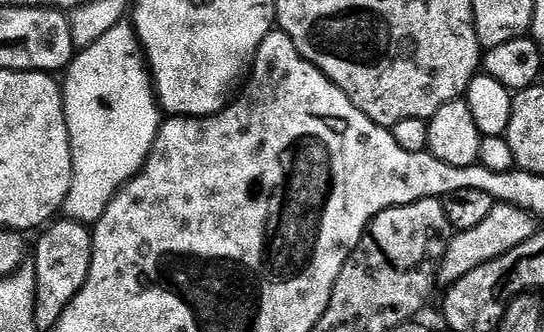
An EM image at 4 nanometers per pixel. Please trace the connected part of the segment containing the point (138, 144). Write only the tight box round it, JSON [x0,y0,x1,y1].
[61,20,161,224]

